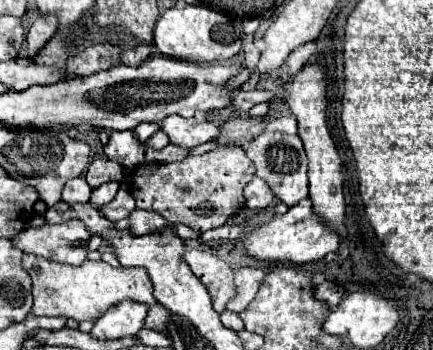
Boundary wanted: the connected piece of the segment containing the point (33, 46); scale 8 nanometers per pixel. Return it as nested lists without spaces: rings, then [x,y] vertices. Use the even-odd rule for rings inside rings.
[[[38,17],[28,31],[28,37],[26,37],[28,57],[34,57],[44,47],[44,43],[54,35],[54,31],[56,31],[54,17]]]

